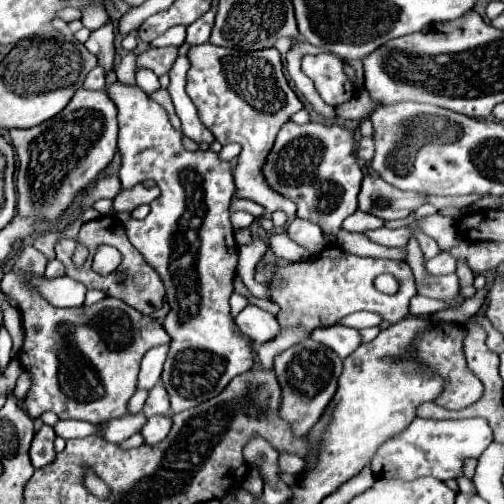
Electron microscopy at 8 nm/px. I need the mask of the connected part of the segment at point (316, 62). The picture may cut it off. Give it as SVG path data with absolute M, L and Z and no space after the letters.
M320 52L316 56L312 54L302 56L302 72L314 82L320 98L328 106L336 108L354 96L354 86L344 72L342 60L330 52Z

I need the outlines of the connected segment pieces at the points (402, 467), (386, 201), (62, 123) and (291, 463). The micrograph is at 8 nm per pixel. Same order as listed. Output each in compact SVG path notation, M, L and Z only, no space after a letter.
M414 418L410 426L406 426L406 430L394 434L376 450L372 458L372 470L376 476L384 476L384 478L416 480L418 476L420 478L432 476L438 480L448 480L462 474L462 458L478 458L492 440L494 440L492 430L484 418L474 418L474 420Z
M368 174L362 182L358 208L382 220L408 218L416 208L426 204L426 194L402 192L376 174Z
M80 88L58 118L50 118L50 122L42 122L42 126L30 130L10 130L10 138L20 156L20 170L16 174L16 212L24 218L56 222L70 208L74 198L94 184L112 162L118 138L116 108L106 92L88 92Z
M288 452L278 454L278 466L280 466L280 472L288 472L288 474L300 474L306 468L302 458Z

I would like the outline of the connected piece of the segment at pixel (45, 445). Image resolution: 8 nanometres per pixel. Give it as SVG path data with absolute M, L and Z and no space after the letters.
M46 424L34 434L34 440L32 440L32 446L30 446L32 466L42 468L42 466L46 466L48 462L54 460L54 438L56 438L54 428L46 426Z

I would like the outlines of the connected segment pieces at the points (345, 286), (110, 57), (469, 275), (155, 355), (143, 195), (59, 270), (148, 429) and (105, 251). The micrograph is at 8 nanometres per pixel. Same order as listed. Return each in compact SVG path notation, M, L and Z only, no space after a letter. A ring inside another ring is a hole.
M328 244L322 254L318 254L318 258L310 258L310 262L296 262L278 268L274 276L280 278L280 284L268 284L268 292L272 302L280 306L276 314L278 324L283 328L304 328L306 334L322 326L334 326L344 316L360 310L376 312L382 316L384 322L390 324L402 322L410 316L408 304L410 298L416 294L412 270L404 260L362 258L344 252L338 244ZM382 272L388 272L398 278L400 290L394 296L378 292L372 284L372 280Z
M106 22L102 28L92 32L90 38L86 40L86 48L98 56L98 64L104 70L112 70L112 62L114 62L114 26L112 22Z
M464 260L457 261L456 274L460 280L461 288L471 286L473 284L475 278L474 273L467 265L465 265Z
M158 346L146 352L146 356L142 358L142 368L138 374L138 390L150 390L156 386L156 382L160 380L162 374L162 364L166 360L166 352L168 346Z
M136 184L130 190L122 190L114 198L114 206L108 216L118 216L120 212L132 212L140 204L150 204L154 198L158 198L158 194L160 194L158 188L144 188L142 184Z
M50 260L48 262L48 268L46 268L46 272L44 272L44 276L46 278L56 278L56 276L64 276L66 274L66 268L64 268L64 264L60 262L60 260Z
M152 416L152 418L148 418L146 426L140 432L142 432L146 444L158 444L168 436L170 430L172 430L172 418L168 418L168 416Z
M100 246L94 256L94 272L98 274L110 274L120 264L120 252L110 246Z

